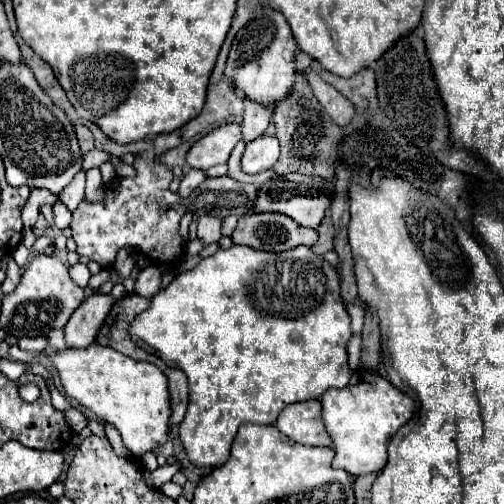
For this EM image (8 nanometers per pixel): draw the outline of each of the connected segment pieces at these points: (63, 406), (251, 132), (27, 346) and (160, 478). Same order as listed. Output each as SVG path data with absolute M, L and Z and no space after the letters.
M46 380L46 384L51 393L53 407L61 412L66 411L66 409L70 407L68 401L65 400L65 397L56 389L55 385L51 381Z
M246 99L246 109L244 109L244 121L242 121L242 139L244 141L252 141L256 137L260 137L266 127L272 121L272 109Z
M22 337L18 341L18 347L22 351L30 351L30 353L42 353L46 347L46 337Z
M180 463L164 465L162 469L156 469L154 473L146 473L146 475L144 475L144 481L146 481L148 485L162 487L162 485L164 485L164 483L168 483L168 481L174 477L174 473L178 473L180 469L182 469L182 465L180 465Z

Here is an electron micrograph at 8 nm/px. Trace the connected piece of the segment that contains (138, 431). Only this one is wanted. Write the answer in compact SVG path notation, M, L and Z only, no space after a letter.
M92 343L84 349L64 349L48 355L58 369L66 393L82 407L96 413L100 421L116 425L126 449L138 457L166 443L170 431L170 393L168 379L156 365L134 361L112 347Z

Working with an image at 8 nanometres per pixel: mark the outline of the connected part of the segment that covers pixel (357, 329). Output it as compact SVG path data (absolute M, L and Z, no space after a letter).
M348 305L348 313L352 317L352 331L356 335L360 335L362 327L364 327L364 307L362 305Z

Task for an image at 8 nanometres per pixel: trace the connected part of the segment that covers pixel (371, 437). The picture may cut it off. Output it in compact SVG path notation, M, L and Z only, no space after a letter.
M358 373L348 387L326 391L326 395L322 395L322 419L336 449L332 467L344 469L350 475L382 471L388 461L388 445L392 437L414 415L414 409L414 399L398 391L382 375Z

